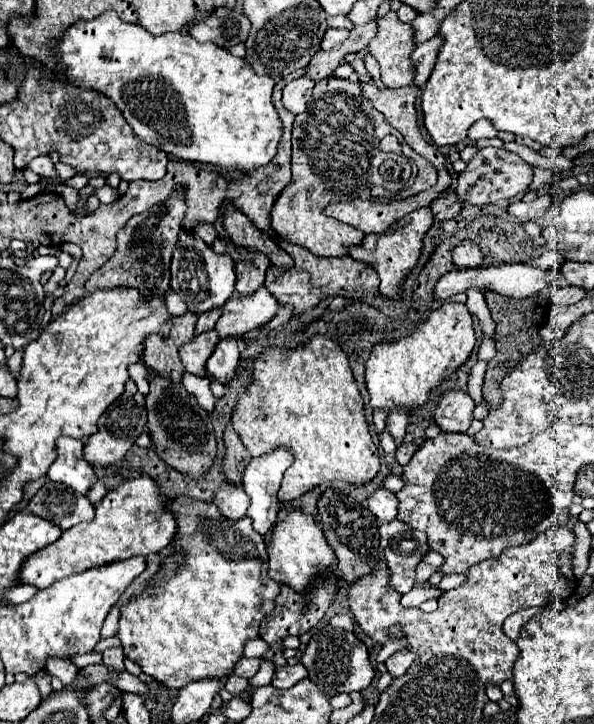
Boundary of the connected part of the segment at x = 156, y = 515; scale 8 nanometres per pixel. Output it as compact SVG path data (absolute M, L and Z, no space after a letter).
M148 475L128 479L116 489L108 491L106 497L98 503L96 515L90 523L80 523L60 535L60 539L24 561L20 571L20 581L46 589L52 583L82 573L84 569L100 567L112 561L122 561L134 555L152 555L160 553L166 545L174 541L176 535L176 517L168 509L166 501L160 497L158 483Z

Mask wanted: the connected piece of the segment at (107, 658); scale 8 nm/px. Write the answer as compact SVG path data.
M110 647L102 653L102 663L108 667L108 671L112 673L124 673L126 667L124 667L124 653L122 649L116 649L116 647Z

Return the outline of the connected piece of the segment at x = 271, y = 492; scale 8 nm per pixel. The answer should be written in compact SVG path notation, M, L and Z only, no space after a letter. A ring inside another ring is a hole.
M272 449L264 457L252 457L244 475L242 485L250 497L248 517L254 521L254 529L260 535L268 535L278 515L278 489L284 471L292 465L294 457L288 449Z

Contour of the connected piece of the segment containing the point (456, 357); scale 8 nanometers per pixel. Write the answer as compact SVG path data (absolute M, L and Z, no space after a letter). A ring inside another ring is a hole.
M442 303L440 309L430 311L422 327L418 327L410 337L400 337L392 343L376 343L366 361L366 387L370 393L372 409L384 407L390 411L396 405L400 407L404 405L408 407L408 411L412 411L420 407L422 403L426 403L432 387L440 385L450 373L454 373L462 363L466 363L474 345L476 345L476 333L472 329L472 315L464 303Z

